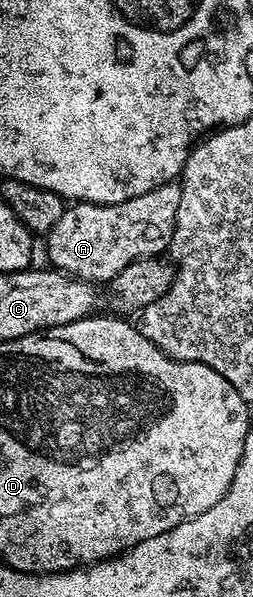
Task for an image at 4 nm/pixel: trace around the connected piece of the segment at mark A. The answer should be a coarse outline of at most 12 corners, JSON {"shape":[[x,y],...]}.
{"shape":[[180,184],[70,204],[48,264],[107,283],[168,250]]}

